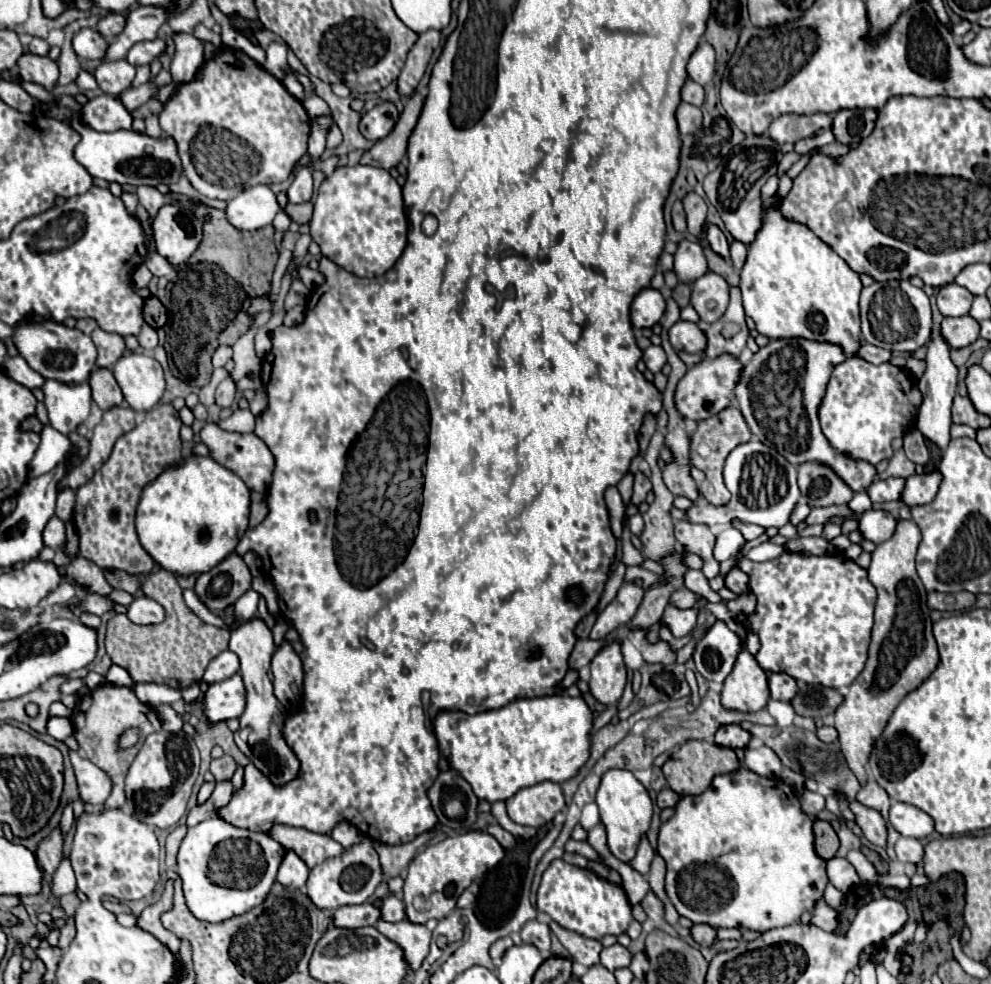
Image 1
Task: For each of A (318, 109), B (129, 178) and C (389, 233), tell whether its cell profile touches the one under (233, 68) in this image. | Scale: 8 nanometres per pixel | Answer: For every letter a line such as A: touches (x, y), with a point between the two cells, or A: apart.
A: touches (306, 111)
B: touches (177, 152)
C: apart

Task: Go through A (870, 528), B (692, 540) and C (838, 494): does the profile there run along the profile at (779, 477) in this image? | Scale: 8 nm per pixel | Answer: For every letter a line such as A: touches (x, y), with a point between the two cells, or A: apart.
A: apart
B: touches (699, 523)
C: touches (798, 483)

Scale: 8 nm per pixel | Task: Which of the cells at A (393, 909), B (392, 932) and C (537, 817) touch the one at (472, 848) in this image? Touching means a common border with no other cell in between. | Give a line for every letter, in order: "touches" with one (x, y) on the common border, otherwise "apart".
A: touches (403, 905)
B: touches (415, 922)
C: apart

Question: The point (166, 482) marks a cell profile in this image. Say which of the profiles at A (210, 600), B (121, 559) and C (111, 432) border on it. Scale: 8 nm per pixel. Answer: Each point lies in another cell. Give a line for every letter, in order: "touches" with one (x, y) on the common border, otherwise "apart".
A: touches (217, 564)
B: touches (136, 509)
C: apart

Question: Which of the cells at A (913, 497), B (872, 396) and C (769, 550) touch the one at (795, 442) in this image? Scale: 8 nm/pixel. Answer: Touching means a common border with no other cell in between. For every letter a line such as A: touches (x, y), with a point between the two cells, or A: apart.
A: apart
B: touches (821, 428)
C: apart

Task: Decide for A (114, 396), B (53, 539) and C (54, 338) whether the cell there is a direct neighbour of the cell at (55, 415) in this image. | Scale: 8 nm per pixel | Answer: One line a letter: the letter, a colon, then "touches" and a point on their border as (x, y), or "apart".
A: touches (91, 393)
B: apart
C: touches (66, 382)

